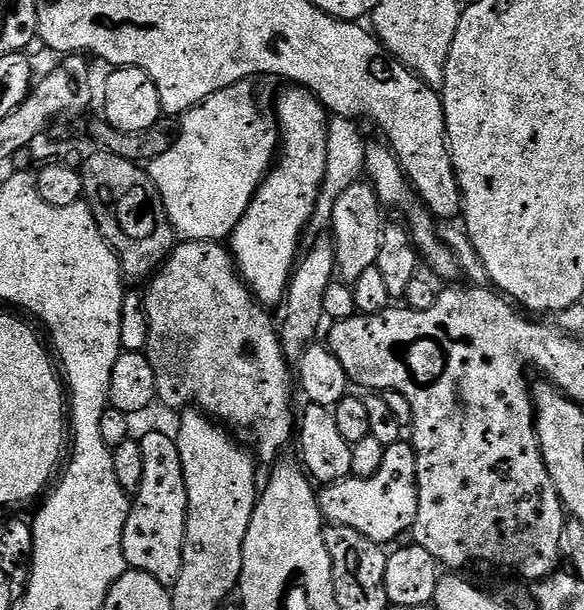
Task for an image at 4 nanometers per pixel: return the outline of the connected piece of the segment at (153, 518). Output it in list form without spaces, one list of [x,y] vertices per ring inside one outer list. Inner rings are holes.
[[[149,433],[140,438],[143,447],[143,483],[129,506],[129,518],[123,527],[123,551],[129,569],[150,573],[159,583],[172,586],[181,574],[181,552],[185,549],[187,487],[179,447],[172,436]]]

